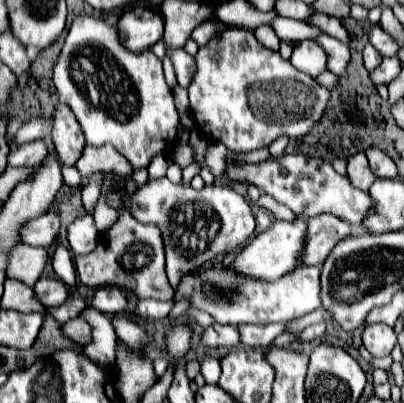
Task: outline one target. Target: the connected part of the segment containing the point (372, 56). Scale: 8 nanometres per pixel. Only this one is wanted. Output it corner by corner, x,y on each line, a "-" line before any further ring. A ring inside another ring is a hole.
369,43
363,47
363,61
365,61
365,69
371,71
373,67
377,67
377,63
381,63
381,55
377,53
377,49
373,49

